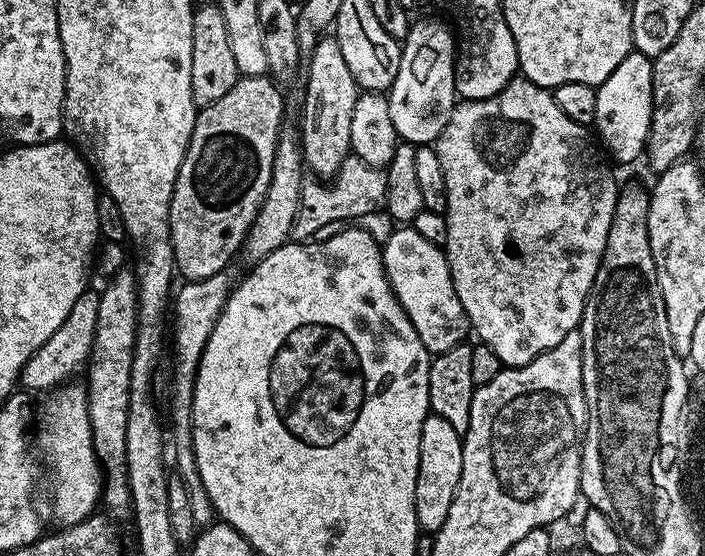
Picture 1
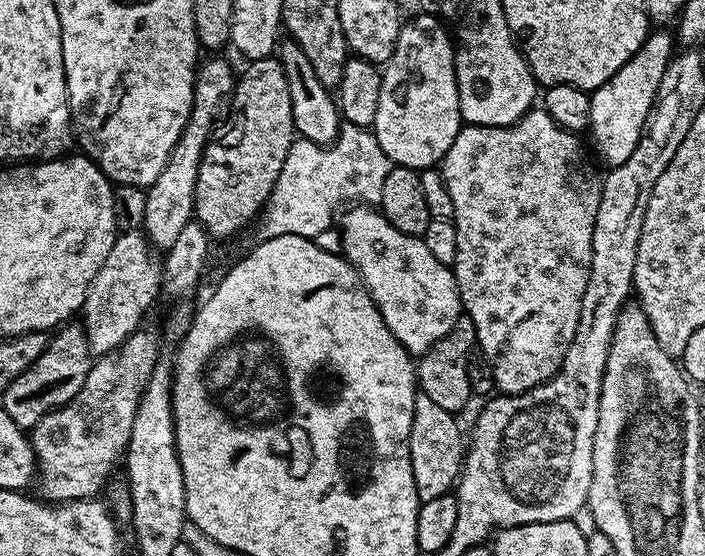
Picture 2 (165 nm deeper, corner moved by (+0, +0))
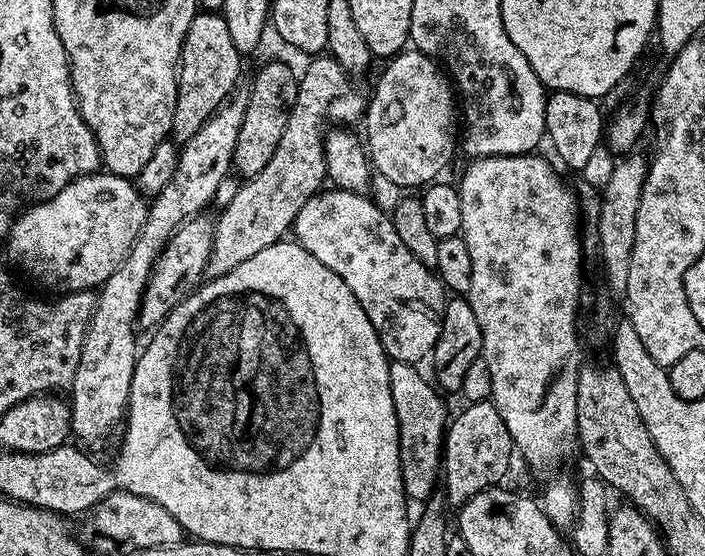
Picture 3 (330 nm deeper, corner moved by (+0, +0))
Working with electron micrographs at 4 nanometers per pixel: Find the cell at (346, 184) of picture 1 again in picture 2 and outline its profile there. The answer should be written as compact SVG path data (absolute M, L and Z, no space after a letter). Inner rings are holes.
M341 123L332 144L315 144L303 138L293 139L290 150L286 154L286 162L282 162L282 174L278 174L278 182L262 209L259 239L269 240L278 238L282 234L294 234L307 240L320 238L320 235L331 226L332 219L334 224L338 213L345 206L379 205L382 198L382 185L386 183L386 174L390 174L393 166L391 158L387 157L385 151L379 146L374 132L362 126Z

